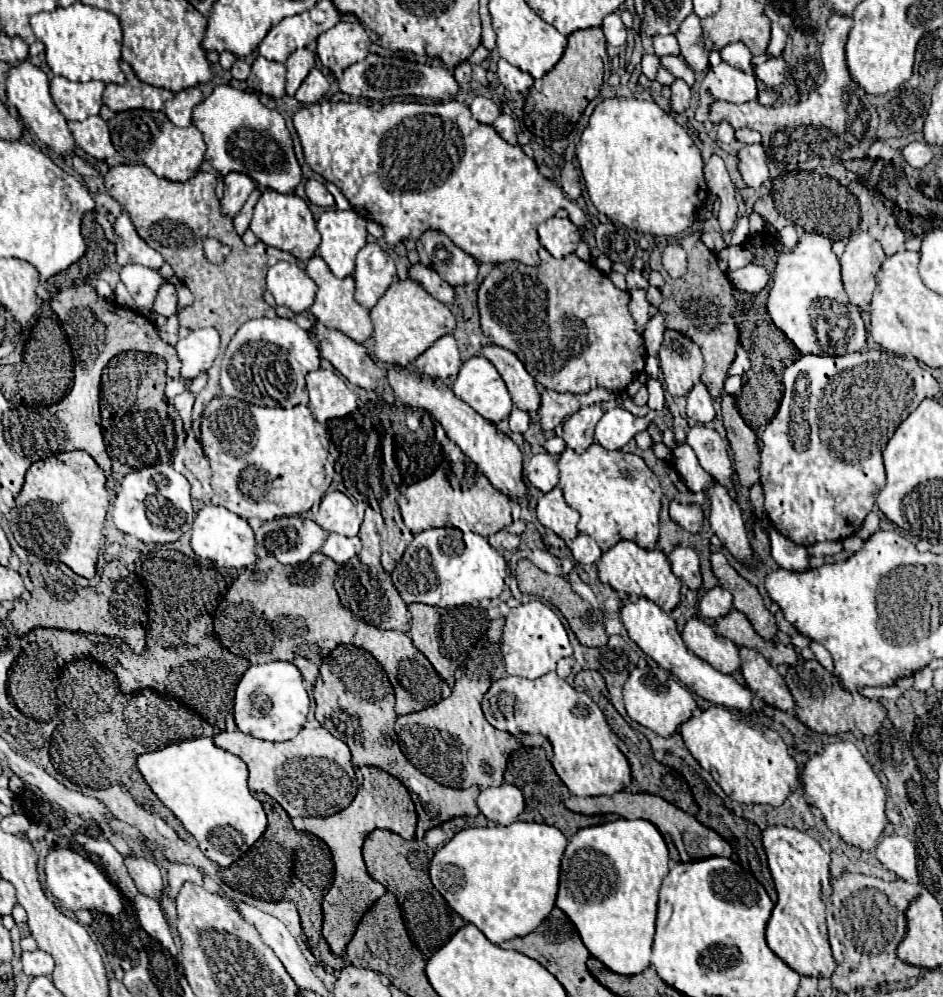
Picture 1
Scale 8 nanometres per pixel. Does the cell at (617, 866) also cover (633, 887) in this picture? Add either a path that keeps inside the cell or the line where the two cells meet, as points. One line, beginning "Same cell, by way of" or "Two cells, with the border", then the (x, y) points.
Same cell, by way of (625, 876)

